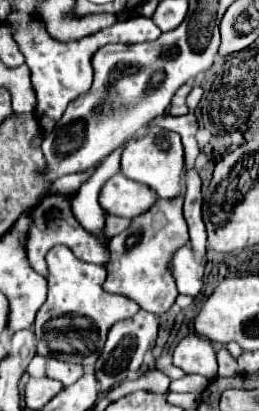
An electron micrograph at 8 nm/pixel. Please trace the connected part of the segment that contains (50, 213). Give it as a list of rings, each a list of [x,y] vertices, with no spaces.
[[[46,194],[32,210],[32,224],[26,232],[26,238],[24,238],[24,244],[26,244],[26,256],[28,256],[28,262],[32,266],[34,272],[38,272],[40,276],[48,278],[48,268],[46,268],[46,260],[44,256],[48,254],[50,248],[62,244],[62,246],[68,246],[72,250],[72,254],[76,254],[80,260],[84,262],[90,262],[90,264],[100,264],[100,266],[106,266],[110,254],[108,254],[108,242],[112,236],[120,234],[122,230],[126,230],[130,226],[130,220],[126,218],[118,218],[118,216],[110,216],[106,214],[106,224],[104,224],[104,236],[96,236],[96,234],[90,234],[88,230],[82,228],[82,224],[74,218],[72,214],[72,194]]]

